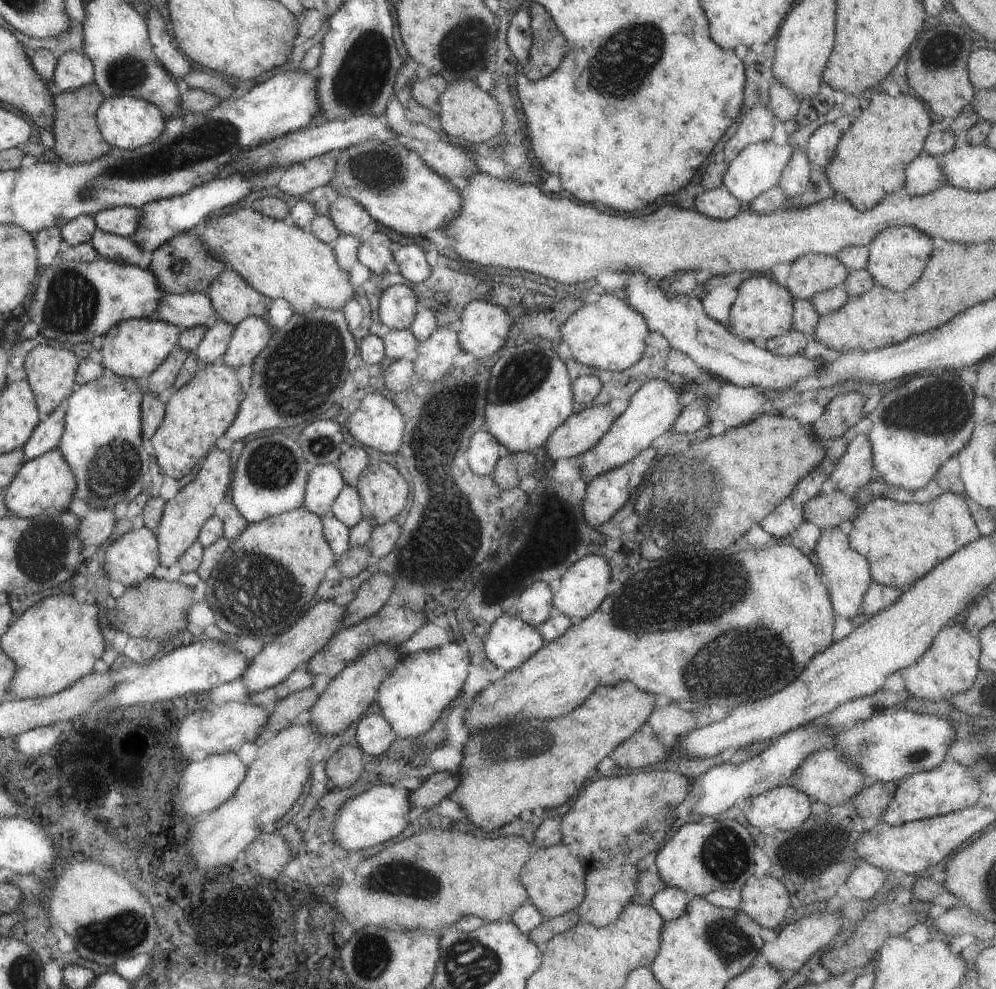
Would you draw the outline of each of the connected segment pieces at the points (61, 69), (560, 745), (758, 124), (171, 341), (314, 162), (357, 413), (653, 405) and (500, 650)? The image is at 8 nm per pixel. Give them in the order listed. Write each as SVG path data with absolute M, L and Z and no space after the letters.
M65 52L53 68L51 89L53 92L71 92L92 82L93 69L90 60L82 53Z
M623 680L621 684L615 686L599 685L599 688L595 688L595 692L589 693L587 700L583 700L579 708L561 718L521 720L521 722L507 720L499 726L468 734L458 771L433 773L432 776L428 776L418 788L411 791L409 804L411 807L427 809L439 804L443 798L455 800L455 804L459 804L461 810L465 812L465 820L483 832L491 832L507 824L523 810L533 810L535 806L539 808L561 806L569 796L573 796L583 786L587 774L597 766L597 762L635 734L653 712L655 707L653 696L647 692L639 692L637 688L633 688L633 684L627 682L629 680Z
M754 104L741 118L735 128L735 134L723 146L723 160L728 163L737 153L748 144L757 141L769 141L777 120L767 110L767 106Z
M127 318L113 328L109 328L101 337L102 343L99 352L103 368L109 369L113 375L140 379L151 374L163 359L175 348L183 348L185 352L191 352L201 342L208 328L205 326L192 326L180 330L178 326L153 318Z
M335 150L307 158L303 162L288 165L277 181L277 188L287 197L299 198L306 192L327 185L335 170L335 158L340 150Z
M382 394L358 397L357 408L347 417L348 433L368 450L395 452L403 436L403 418L391 399Z
M651 379L638 388L628 398L625 410L615 418L615 422L609 426L609 430L601 436L597 444L577 456L581 480L589 484L601 472L609 472L612 468L625 464L649 447L650 442L661 434L692 433L699 427L705 426L708 420L705 414L707 402L703 398L696 398L682 408L679 405L681 392L669 386L665 380L659 379Z
M501 614L499 618L493 620L484 637L484 657L497 668L511 671L519 664L526 662L531 654L535 654L544 643L549 643L555 638L559 638L567 628L571 626L571 620L563 614L549 615L539 626L532 627L523 624L514 614Z

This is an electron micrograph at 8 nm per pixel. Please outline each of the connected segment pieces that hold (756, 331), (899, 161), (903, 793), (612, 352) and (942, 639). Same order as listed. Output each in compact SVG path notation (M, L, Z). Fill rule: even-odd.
M752 274L736 288L735 300L728 310L727 326L733 336L745 341L753 338L773 338L791 329L792 296L768 275Z
M874 93L859 116L843 132L833 158L824 168L827 184L859 211L869 210L889 193L903 186L903 170L921 151L936 157L955 146L955 136L947 131L930 132L932 121L921 100L915 96Z
M946 757L935 768L917 772L896 783L897 788L893 792L893 798L889 800L889 804L878 820L887 826L899 826L915 820L947 814L971 806L980 795L977 780L973 780L973 776L969 776L969 768Z
M603 294L592 303L583 303L559 326L557 341L566 344L569 348L567 354L571 355L573 360L596 369L619 372L639 360L641 352L646 346L645 336L647 336L648 331L645 320L639 312L631 308L626 302L621 302L616 296Z
M962 625L944 626L933 637L929 648L913 664L898 671L905 690L913 697L927 701L947 701L973 684L980 671L980 644Z

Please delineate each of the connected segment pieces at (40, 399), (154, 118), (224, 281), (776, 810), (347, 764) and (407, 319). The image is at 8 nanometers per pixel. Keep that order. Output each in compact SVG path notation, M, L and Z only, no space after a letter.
M36 345L25 356L23 368L26 381L34 396L40 420L45 420L49 413L75 389L74 376L78 360L66 346Z
M112 96L103 99L94 116L101 138L110 147L133 150L153 142L164 126L164 118L157 106L141 98L131 96Z
M225 268L207 286L205 294L209 298L216 320L235 326L244 318L255 316L264 318L270 298L253 290L231 268Z
M787 784L762 792L739 805L745 820L759 830L791 830L809 816L811 802L805 793Z
M352 742L339 747L325 763L324 772L329 784L337 788L351 786L361 776L366 757L361 748Z
M392 285L379 296L378 317L393 330L405 330L417 312L414 292L406 285Z

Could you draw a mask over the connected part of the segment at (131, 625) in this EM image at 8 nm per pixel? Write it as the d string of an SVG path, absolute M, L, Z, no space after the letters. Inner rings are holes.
M153 576L144 578L127 587L115 600L115 606L105 610L107 625L110 629L123 631L129 637L141 637L159 642L169 640L187 626L185 608L193 600L192 587L169 582Z

